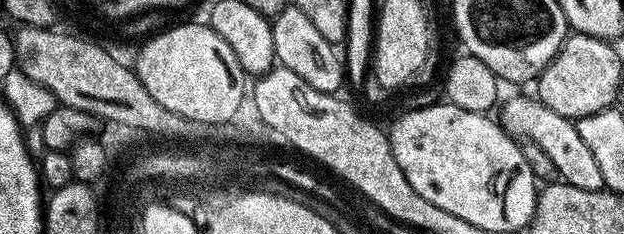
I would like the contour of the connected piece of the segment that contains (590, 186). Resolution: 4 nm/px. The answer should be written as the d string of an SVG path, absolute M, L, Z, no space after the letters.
M536 97L529 98L509 98L500 107L501 116L499 123L516 140L534 142L551 158L557 169L558 175L564 181L570 182L575 188L587 188L588 190L603 190L603 176L599 173L599 164L595 161L595 156L591 156L587 144L583 144L579 137L577 124L574 119L559 116L559 112L551 112Z

